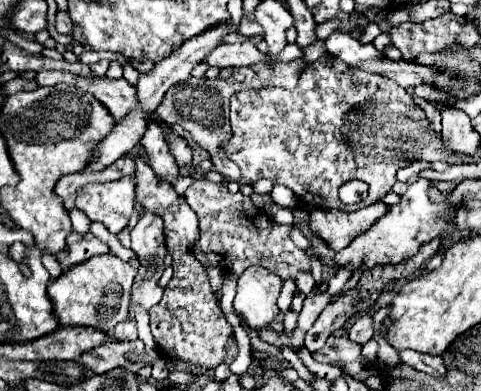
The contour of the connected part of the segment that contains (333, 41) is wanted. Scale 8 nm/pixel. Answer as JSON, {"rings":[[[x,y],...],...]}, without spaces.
{"rings":[[[332,32],[328,38],[326,38],[326,50],[330,54],[336,54],[342,62],[354,66],[354,64],[360,64],[360,62],[366,62],[366,60],[388,60],[384,56],[384,52],[380,52],[378,48],[374,48],[374,44],[362,44],[360,40],[352,38],[348,32]]]}

